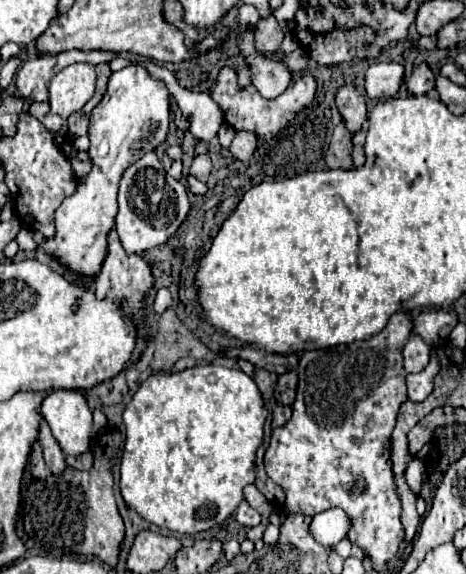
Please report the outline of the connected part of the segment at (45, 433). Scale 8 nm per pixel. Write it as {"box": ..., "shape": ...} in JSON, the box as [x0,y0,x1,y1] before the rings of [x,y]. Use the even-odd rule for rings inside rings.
{"box":[38,421,66,475],"shape":[[[42,421],[42,429],[40,429],[40,437],[38,441],[42,443],[42,449],[44,449],[44,461],[46,461],[46,467],[54,473],[54,475],[62,475],[64,469],[66,469],[66,461],[64,461],[64,453],[58,445],[58,441],[52,437],[52,431],[50,427]]]}

